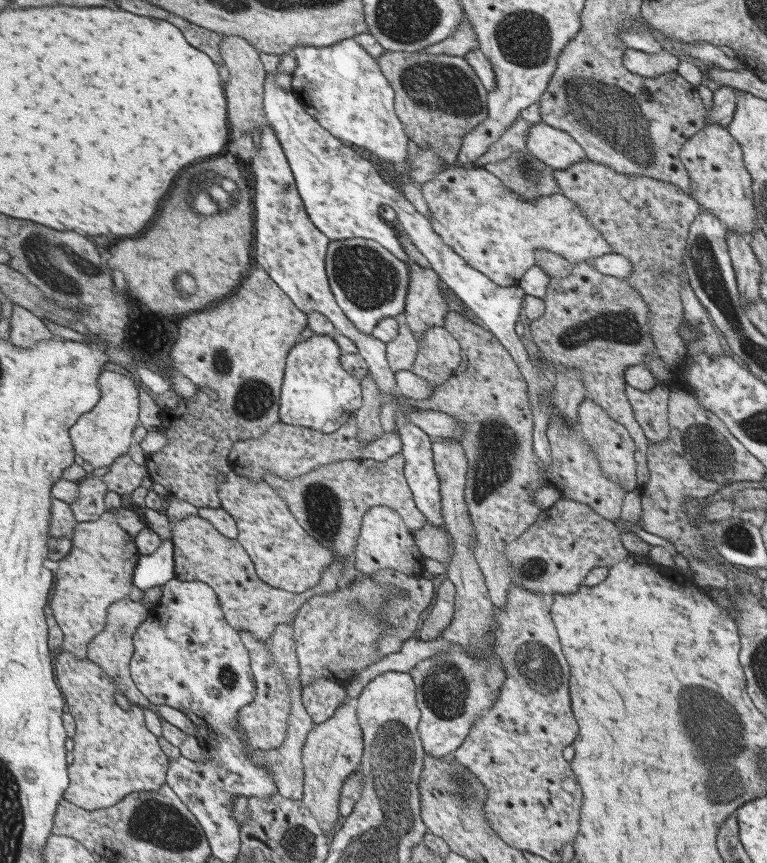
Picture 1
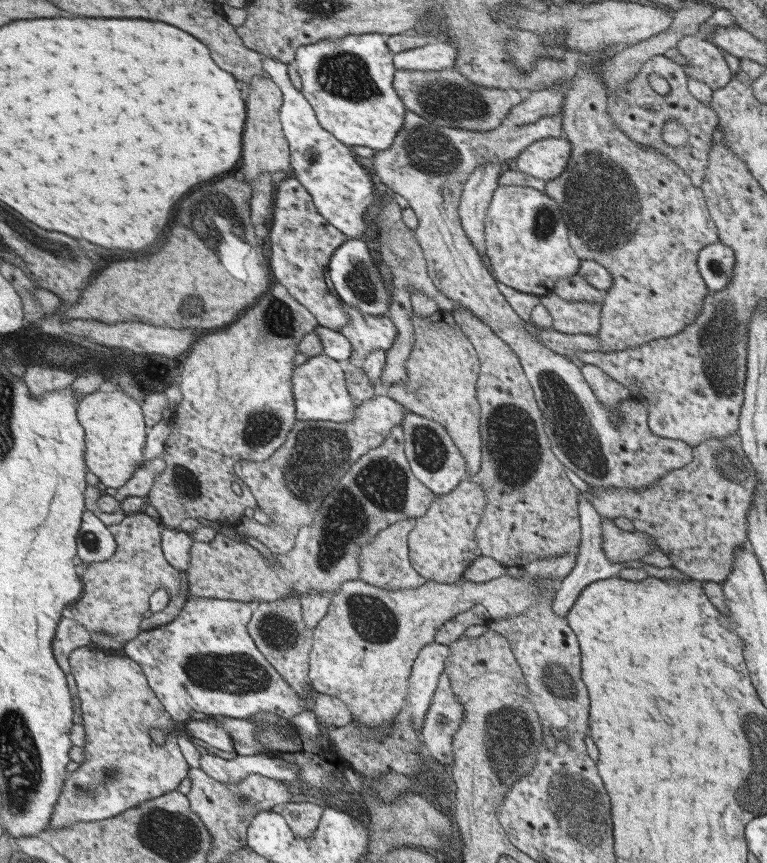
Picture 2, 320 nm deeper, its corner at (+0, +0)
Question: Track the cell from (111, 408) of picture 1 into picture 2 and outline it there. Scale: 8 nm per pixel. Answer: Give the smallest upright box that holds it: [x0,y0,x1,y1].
[78,390,148,488]

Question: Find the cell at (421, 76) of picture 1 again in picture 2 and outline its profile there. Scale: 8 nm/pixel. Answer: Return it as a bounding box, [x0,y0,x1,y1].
[394,68,512,131]

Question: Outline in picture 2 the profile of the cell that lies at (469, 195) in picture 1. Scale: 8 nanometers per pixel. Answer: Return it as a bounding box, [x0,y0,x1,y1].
[484,184,579,297]

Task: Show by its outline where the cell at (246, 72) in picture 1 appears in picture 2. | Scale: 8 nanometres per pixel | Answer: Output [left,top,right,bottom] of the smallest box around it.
[241,76,293,183]

